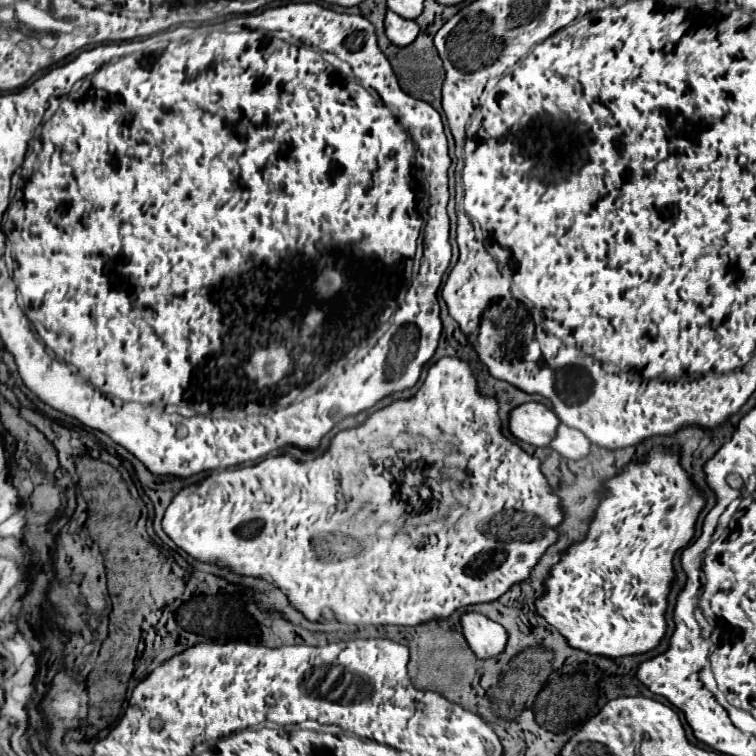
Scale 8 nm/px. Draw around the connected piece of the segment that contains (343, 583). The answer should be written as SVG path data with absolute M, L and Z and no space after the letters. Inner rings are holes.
M445 356L438 359L434 365L430 365L422 387L416 391L414 397L398 399L396 403L370 413L364 423L336 433L330 441L330 447L322 455L306 459L306 461L296 459L290 453L266 457L258 465L214 471L212 475L208 475L204 479L204 483L184 487L180 493L174 495L172 503L168 505L168 509L164 513L162 529L180 549L184 549L196 561L210 563L210 565L216 565L220 569L228 569L240 577L256 577L256 579L266 579L266 581L274 583L280 591L286 593L290 605L298 613L302 613L308 621L314 621L314 623L322 621L324 611L328 611L328 609L334 613L334 619L338 623L356 625L356 627L368 627L368 625L416 627L416 625L428 623L432 619L434 621L448 619L460 607L468 607L474 603L498 601L514 583L526 581L530 577L530 573L534 571L534 567L538 565L540 557L548 551L550 545L554 545L558 541L558 525L564 521L562 499L556 495L556 491L548 483L546 475L542 473L542 461L536 459L534 455L526 453L520 445L512 443L508 437L502 435L498 409L500 409L500 405L498 405L498 399L494 395L480 393L478 379L472 371L472 365L460 357ZM448 371L460 371L460 377L448 377ZM448 391L450 391L450 401L446 401ZM454 395L458 397L458 401L452 401ZM436 437L446 437L446 445L434 445L434 447L436 447L436 451L446 455L444 463L448 467L456 467L454 473L456 473L456 479L460 481L460 484L467 484L467 479L461 478L461 462L467 461L465 474L470 474L471 482L474 483L474 499L472 501L460 503L459 506L455 506L455 501L441 504L444 501L440 495L440 487L436 487L436 489L430 487L428 467L436 467L436 461L432 461L434 451L430 447L430 439L436 439Z

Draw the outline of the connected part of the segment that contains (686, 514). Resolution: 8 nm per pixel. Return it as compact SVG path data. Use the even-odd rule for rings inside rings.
M676 447L668 451L652 451L644 463L632 463L624 473L606 481L606 497L596 509L586 539L574 543L566 555L562 555L560 563L552 567L550 579L546 579L546 593L536 601L536 607L572 647L594 655L600 651L600 655L616 659L628 653L650 651L664 635L666 597L674 579L672 557L678 549L688 545L694 533L696 515L704 507L704 499L694 489L690 475L680 467L678 459Z

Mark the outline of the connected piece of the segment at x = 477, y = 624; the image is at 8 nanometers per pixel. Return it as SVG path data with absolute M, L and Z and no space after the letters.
M480 613L462 615L464 637L478 659L488 659L504 653L508 643L508 633L502 625L490 621Z

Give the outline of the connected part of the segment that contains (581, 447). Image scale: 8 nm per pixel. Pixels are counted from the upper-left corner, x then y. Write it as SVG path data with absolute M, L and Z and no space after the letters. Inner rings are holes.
M560 425L560 431L556 433L556 439L550 443L550 447L566 459L584 459L590 453L588 437L582 431L566 425Z

